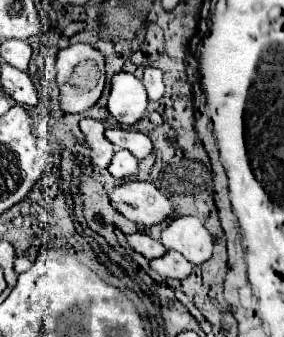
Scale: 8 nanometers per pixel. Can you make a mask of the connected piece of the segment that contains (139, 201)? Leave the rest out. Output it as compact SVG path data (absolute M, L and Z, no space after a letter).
M120 182L108 192L108 198L118 214L144 226L158 224L172 212L170 200L150 182Z

